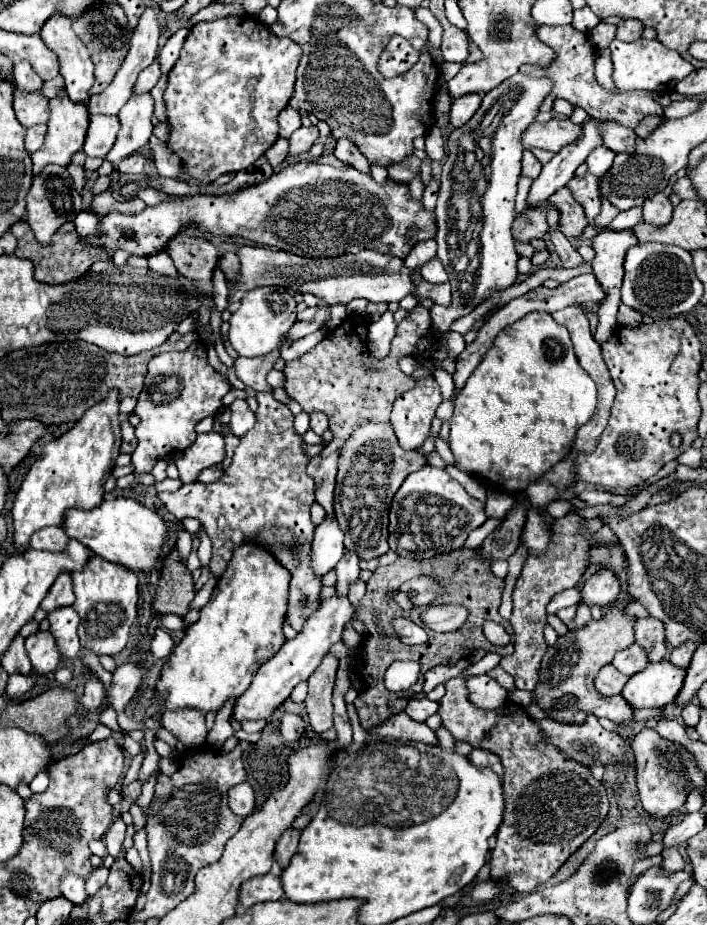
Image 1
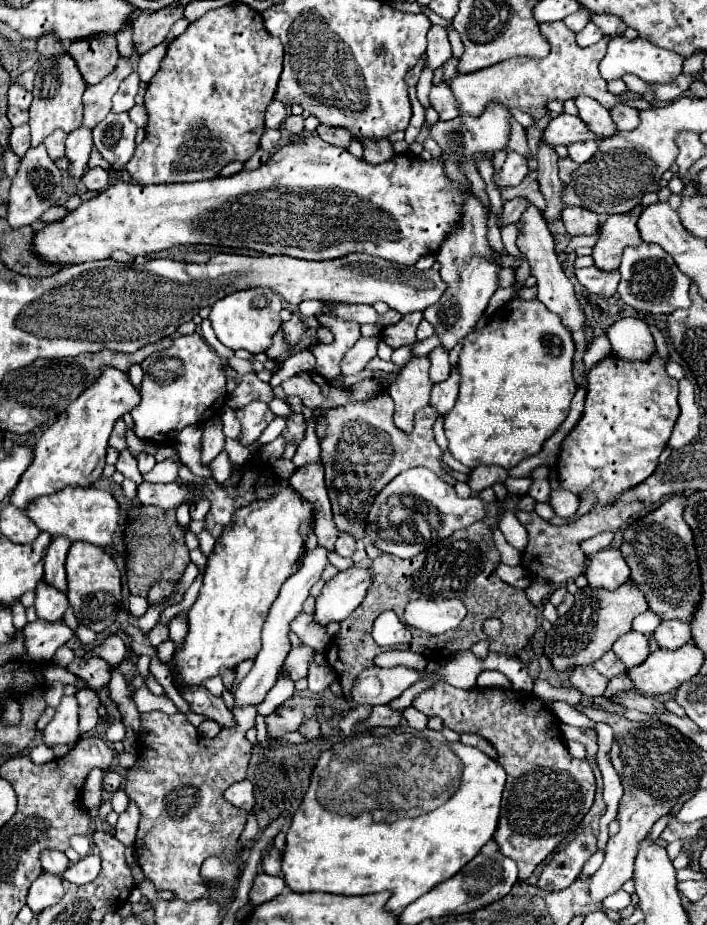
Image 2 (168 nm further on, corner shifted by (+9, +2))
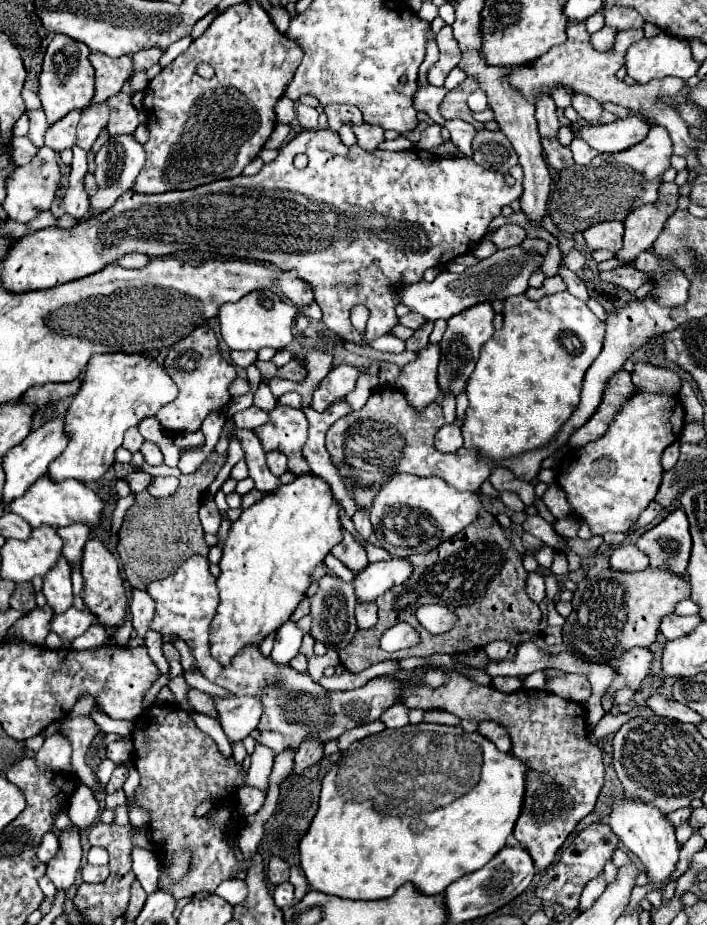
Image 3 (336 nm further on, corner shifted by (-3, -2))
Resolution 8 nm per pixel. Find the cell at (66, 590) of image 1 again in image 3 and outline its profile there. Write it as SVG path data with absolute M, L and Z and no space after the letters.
M66 526L66 528L58 528L58 536L64 540L64 548L62 548L62 556L68 560L70 566L76 566L82 562L82 550L84 544L90 538L90 530L88 526Z

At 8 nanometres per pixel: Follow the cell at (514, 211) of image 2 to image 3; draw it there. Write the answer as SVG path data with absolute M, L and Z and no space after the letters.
M504 224L500 226L494 234L492 240L498 248L510 248L510 246L518 246L522 244L522 240L526 238L526 230L518 224Z

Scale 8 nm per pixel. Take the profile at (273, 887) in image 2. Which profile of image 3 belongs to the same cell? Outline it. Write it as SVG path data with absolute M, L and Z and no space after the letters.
M282 882L274 888L274 902L278 908L286 908L290 906L294 900L294 888L290 882Z

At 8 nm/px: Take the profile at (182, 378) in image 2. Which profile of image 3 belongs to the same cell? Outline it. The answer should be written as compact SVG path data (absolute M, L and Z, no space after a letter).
M200 326L190 336L174 344L164 360L164 368L180 390L178 398L160 408L156 414L156 420L166 432L196 432L210 412L224 410L224 406L232 400L228 388L236 380L236 370L222 358L218 340L210 326Z

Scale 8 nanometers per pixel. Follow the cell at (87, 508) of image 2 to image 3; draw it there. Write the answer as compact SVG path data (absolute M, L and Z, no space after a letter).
M48 476L38 478L24 496L16 498L16 502L12 502L12 506L8 506L12 512L20 514L32 528L38 526L52 526L52 528L60 528L60 526L70 526L76 522L86 524L88 528L96 528L98 522L104 516L104 500L86 484L80 484L76 480L68 480L62 484L56 484L52 480L48 480Z

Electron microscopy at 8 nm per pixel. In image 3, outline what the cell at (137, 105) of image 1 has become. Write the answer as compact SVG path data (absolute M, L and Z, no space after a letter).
M118 134L118 136L110 136L108 142L100 148L100 152L96 154L96 182L98 182L98 192L90 198L90 204L96 210L108 210L122 192L130 190L136 176L140 174L142 166L146 162L146 152L144 146L134 138L134 134Z

